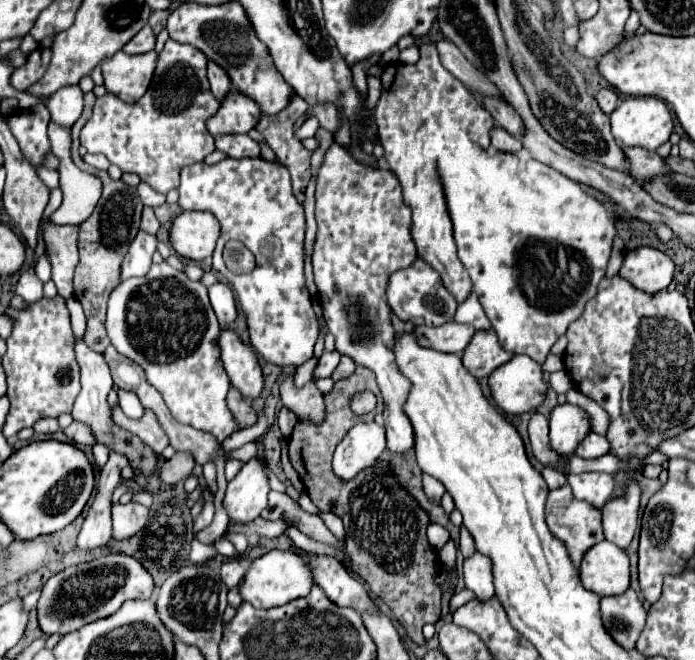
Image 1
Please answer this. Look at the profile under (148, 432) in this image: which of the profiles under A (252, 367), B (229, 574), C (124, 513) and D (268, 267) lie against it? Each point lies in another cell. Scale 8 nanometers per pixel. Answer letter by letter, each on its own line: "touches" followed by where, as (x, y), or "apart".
A: apart
B: apart
C: apart
D: apart

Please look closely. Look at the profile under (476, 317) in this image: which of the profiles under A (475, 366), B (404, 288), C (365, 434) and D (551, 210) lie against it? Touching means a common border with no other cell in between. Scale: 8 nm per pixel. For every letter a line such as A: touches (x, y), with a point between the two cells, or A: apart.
A: touches (483, 330)
B: touches (455, 311)
C: apart
D: touches (482, 308)

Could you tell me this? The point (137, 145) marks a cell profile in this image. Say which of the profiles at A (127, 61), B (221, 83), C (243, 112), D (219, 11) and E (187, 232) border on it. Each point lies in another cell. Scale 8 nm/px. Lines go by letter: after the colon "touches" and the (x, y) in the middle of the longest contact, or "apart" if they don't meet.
A: touches (145, 89)
B: touches (209, 84)
C: touches (208, 120)
D: touches (190, 45)
E: apart

